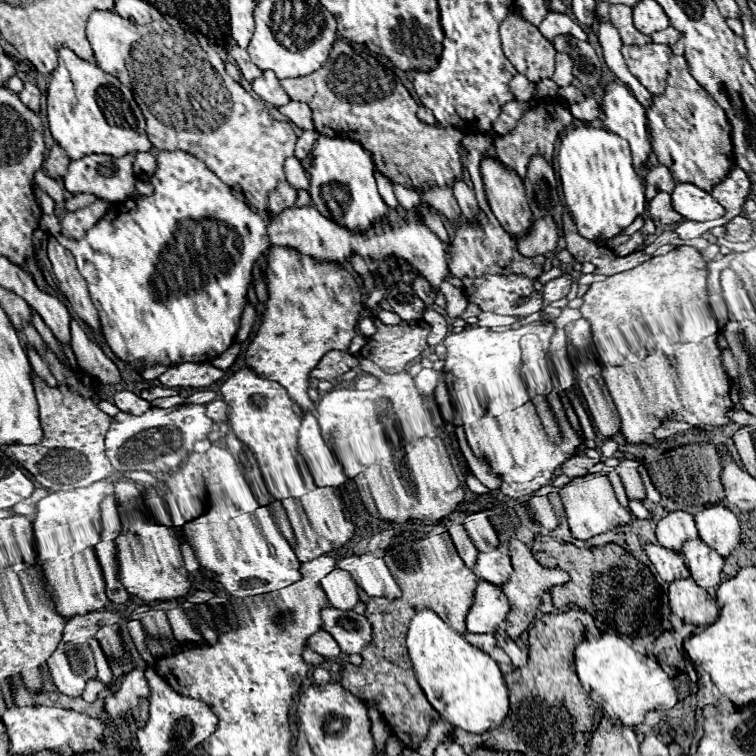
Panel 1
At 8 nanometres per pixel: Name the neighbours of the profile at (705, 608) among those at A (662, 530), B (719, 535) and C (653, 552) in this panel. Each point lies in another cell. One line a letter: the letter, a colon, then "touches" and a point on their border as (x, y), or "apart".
A: apart
B: apart
C: touches (679, 579)

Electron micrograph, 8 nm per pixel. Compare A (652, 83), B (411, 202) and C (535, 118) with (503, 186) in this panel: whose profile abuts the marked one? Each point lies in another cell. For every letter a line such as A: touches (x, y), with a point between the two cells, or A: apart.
A: apart
B: apart
C: touches (507, 166)

